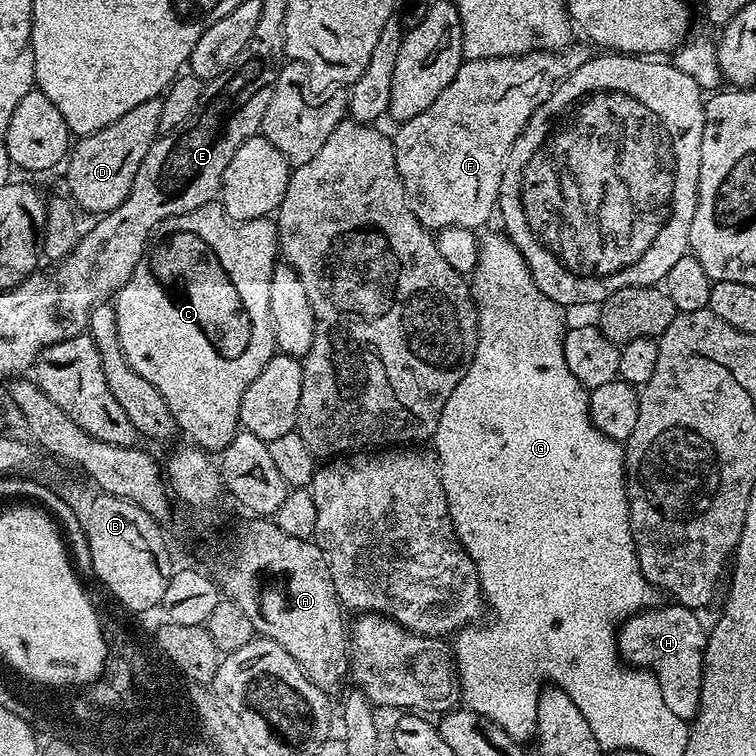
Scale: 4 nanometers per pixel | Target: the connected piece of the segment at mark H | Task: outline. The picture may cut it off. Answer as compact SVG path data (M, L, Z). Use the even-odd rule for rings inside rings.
M668 602L665 608L653 606L625 620L618 629L620 658L634 668L642 668L655 676L662 690L662 702L677 721L695 720L702 698L704 647L708 641L706 624L693 609Z

